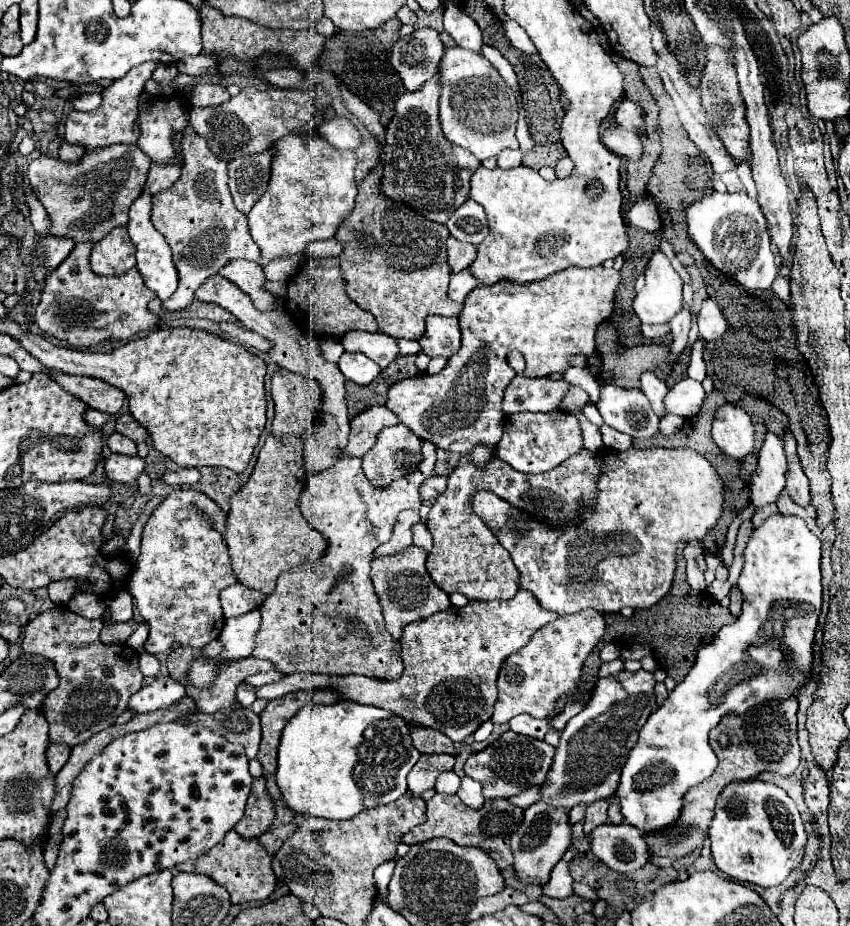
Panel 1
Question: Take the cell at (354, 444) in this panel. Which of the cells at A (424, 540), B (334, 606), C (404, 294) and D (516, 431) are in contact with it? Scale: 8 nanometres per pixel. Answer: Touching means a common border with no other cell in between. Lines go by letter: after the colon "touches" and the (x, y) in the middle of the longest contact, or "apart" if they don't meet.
A: apart
B: touches (352, 457)
C: apart
D: apart

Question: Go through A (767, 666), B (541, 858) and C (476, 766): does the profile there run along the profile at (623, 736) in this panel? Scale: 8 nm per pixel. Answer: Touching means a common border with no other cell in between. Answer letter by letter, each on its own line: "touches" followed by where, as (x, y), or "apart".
A: touches (628, 755)
B: touches (553, 807)
C: touches (550, 767)

